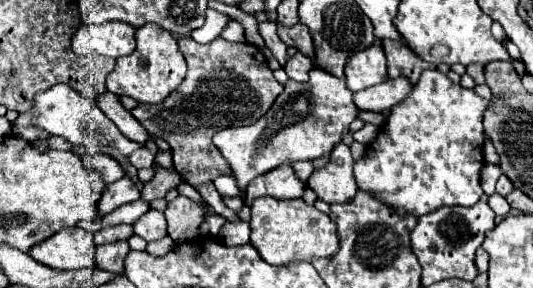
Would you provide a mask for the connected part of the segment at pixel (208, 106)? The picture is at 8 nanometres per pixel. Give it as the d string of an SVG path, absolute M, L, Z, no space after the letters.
M186 37L180 39L178 45L188 61L190 73L198 73L198 83L186 77L182 87L170 93L162 103L138 105L132 109L132 115L152 137L166 139L180 177L190 185L200 185L214 181L220 175L230 175L230 165L212 143L214 133L226 129L228 121L230 127L256 123L284 91L284 85L274 79L264 53L250 43L230 43L226 39L216 39L212 43L200 45Z

